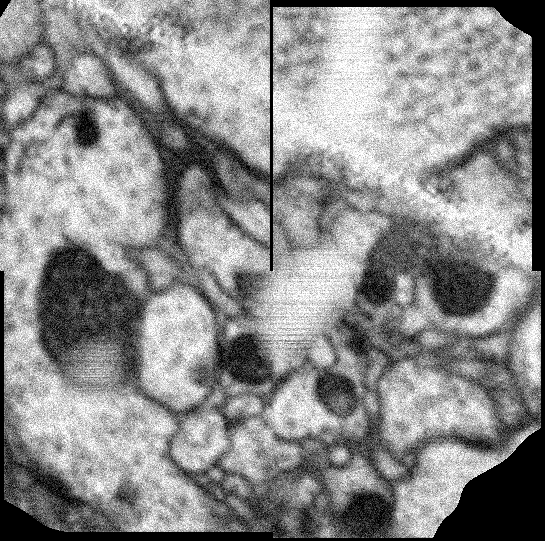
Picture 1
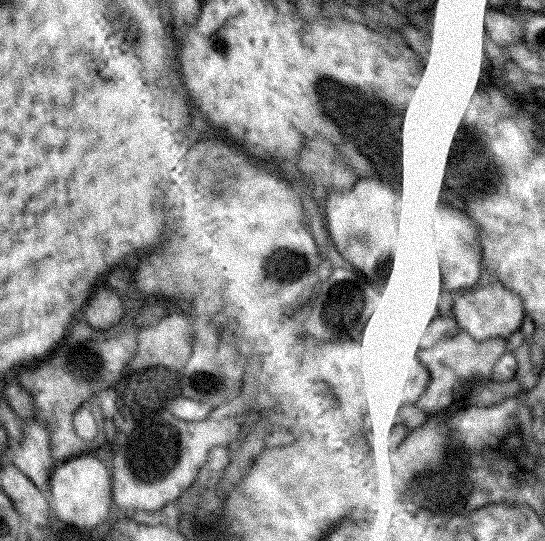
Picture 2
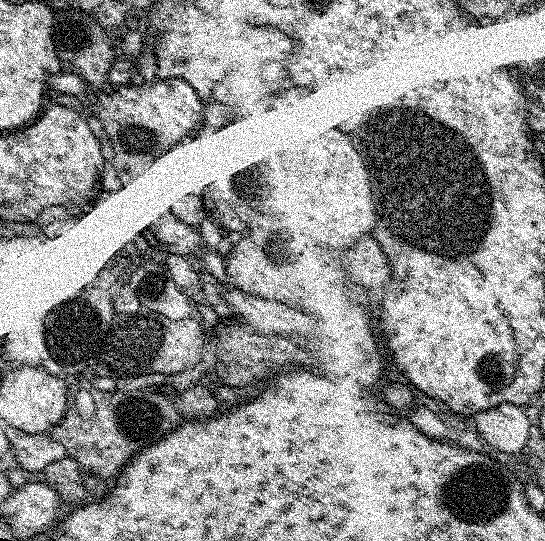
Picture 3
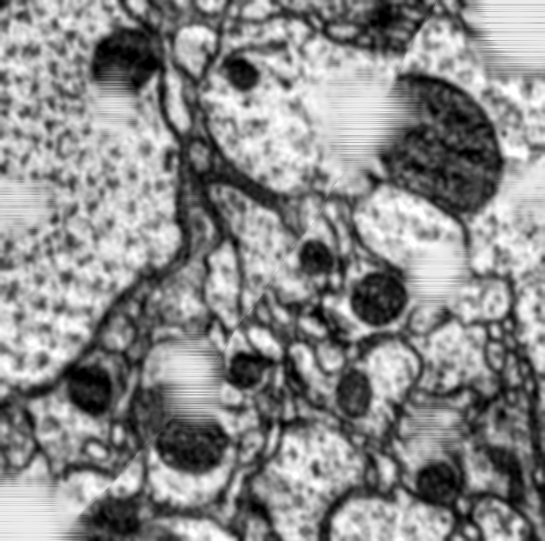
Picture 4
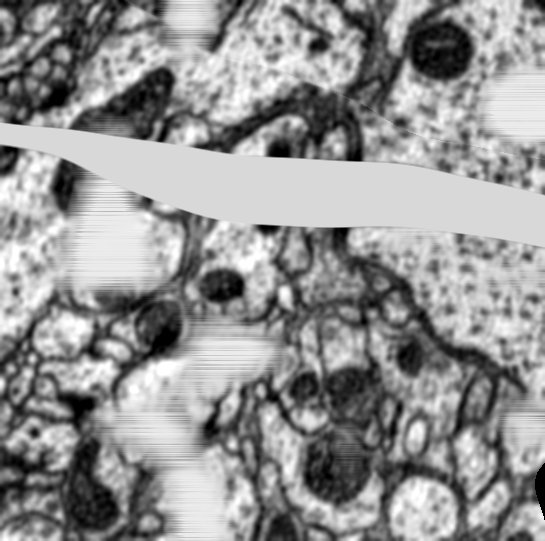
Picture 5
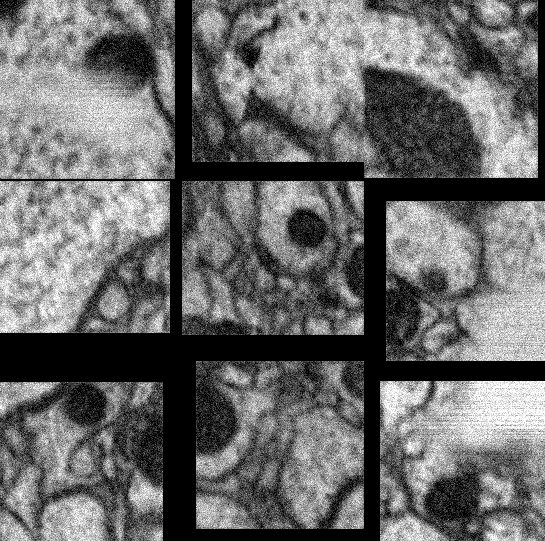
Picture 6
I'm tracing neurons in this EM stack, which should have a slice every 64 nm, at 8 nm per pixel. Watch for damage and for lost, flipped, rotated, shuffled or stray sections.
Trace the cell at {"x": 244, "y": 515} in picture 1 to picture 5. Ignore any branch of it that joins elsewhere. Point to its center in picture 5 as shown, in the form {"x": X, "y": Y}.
{"x": 19, "y": 386}

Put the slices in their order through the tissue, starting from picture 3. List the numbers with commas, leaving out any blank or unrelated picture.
3, 4, 1, 6, 2, 5

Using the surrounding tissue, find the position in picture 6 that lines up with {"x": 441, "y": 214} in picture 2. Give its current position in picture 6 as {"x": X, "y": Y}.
{"x": 451, "y": 218}

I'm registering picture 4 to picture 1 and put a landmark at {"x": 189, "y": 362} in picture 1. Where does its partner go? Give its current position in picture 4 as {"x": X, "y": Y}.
{"x": 416, "y": 247}

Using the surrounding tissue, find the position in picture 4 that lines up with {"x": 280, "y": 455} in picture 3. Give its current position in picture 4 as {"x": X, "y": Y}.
{"x": 90, "y": 244}

